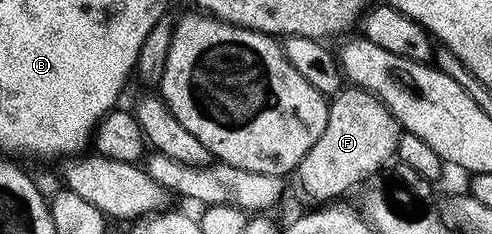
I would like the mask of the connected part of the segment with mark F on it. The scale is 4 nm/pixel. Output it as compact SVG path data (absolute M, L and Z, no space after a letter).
M358 87L340 90L328 104L325 131L299 164L302 187L317 199L333 199L347 192L396 156L400 134L398 121L370 92Z

